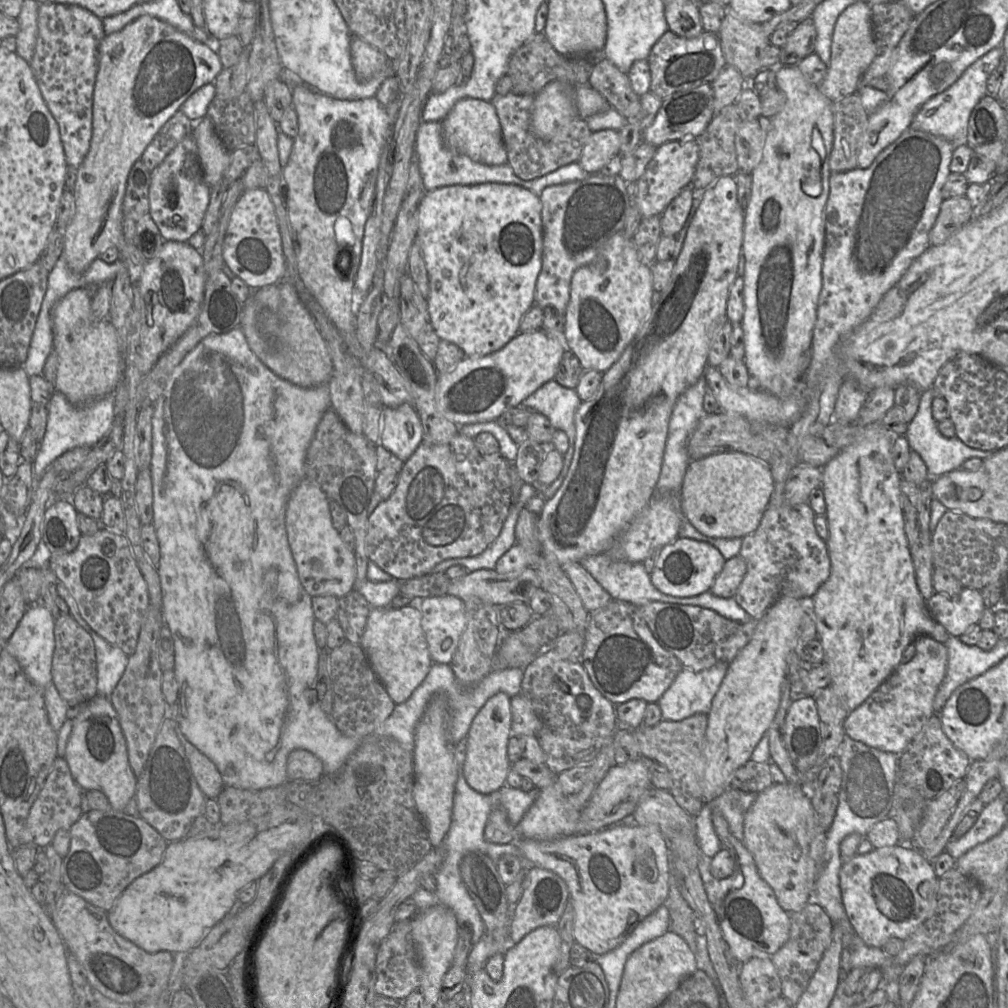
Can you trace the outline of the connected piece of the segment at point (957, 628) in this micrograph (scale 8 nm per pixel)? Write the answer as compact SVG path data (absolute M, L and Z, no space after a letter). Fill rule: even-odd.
M968 587L958 596L934 592L927 600L927 607L933 618L955 637L978 624L986 608L980 590Z

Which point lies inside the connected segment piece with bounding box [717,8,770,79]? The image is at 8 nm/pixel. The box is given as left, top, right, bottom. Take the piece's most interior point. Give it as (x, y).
(743, 43)

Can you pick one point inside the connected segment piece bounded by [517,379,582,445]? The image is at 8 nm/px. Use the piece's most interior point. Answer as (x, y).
(559, 404)

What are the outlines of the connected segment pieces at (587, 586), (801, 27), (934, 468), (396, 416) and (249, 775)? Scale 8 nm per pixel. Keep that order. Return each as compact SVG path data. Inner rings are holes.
M570 562L562 567L589 613L602 609L611 602L611 596L580 563Z
M811 18L799 22L789 35L787 42L781 47L781 66L797 66L797 64L815 51L816 29Z
M933 389L924 391L920 395L920 402L915 417L909 422L905 436L912 451L917 452L925 462L931 478L961 468L963 463L976 457L985 460L992 456L994 451L974 449L963 443L958 437L944 437L939 429L938 422L932 416L931 405L936 393Z
M412 405L384 408L380 445L405 463L422 441L422 423Z
M239 326L224 334L211 334L202 339L182 360L182 362L175 367L170 377L167 380L165 388L155 403L155 410L152 418L152 459L151 459L151 477L153 484L153 522L152 525L156 531L157 539L160 546L160 564L157 572L160 577L160 585L162 592L162 614L164 616L164 624L167 626L172 634L174 640L175 651L175 665L174 672L179 687L178 694L178 722L181 731L185 737L193 744L199 751L201 751L207 758L209 758L217 767L223 777L225 786L235 786L247 790L263 790L271 787L276 787L284 784L287 777L287 759L289 754L296 749L304 749L315 756L317 756L323 763L324 774L335 773L342 769L349 757L360 746L364 738L352 738L342 734L336 727L331 717L323 712L318 703L314 699L315 680L318 671L318 661L320 656L320 649L316 645L315 636L313 632L313 625L316 620L312 608L312 597L306 592L302 586L295 560L293 558L285 527L285 512L287 501L294 488L307 475L305 471L305 457L306 451L315 433L316 427L320 422L323 414L331 409L331 398L329 384L320 385L314 388L303 388L292 384L291 382L277 376L271 371L252 351L246 339L243 329ZM269 569L276 569L278 571L278 581L276 589L271 589L264 582L265 573Z

